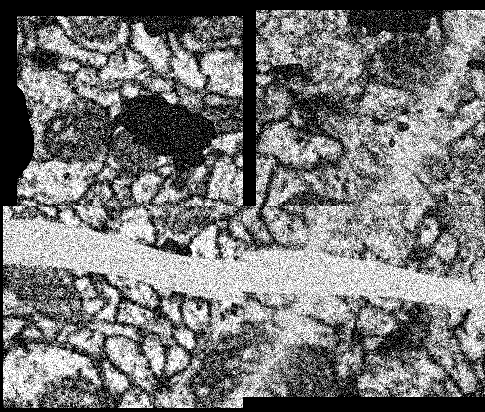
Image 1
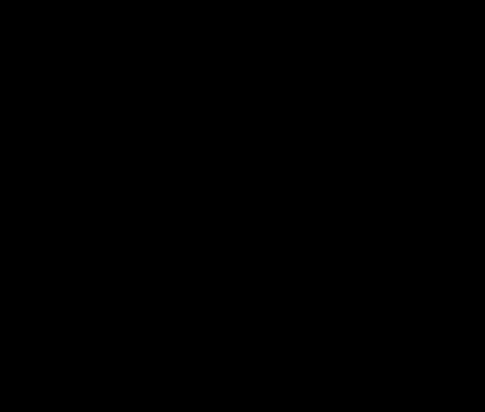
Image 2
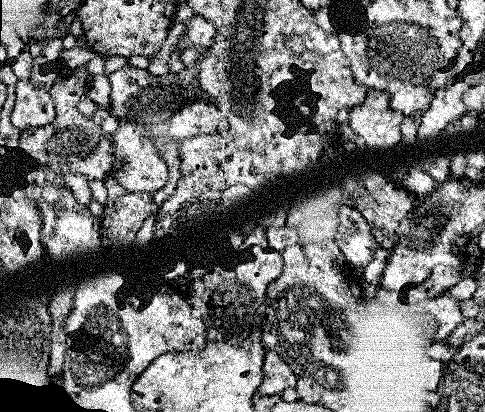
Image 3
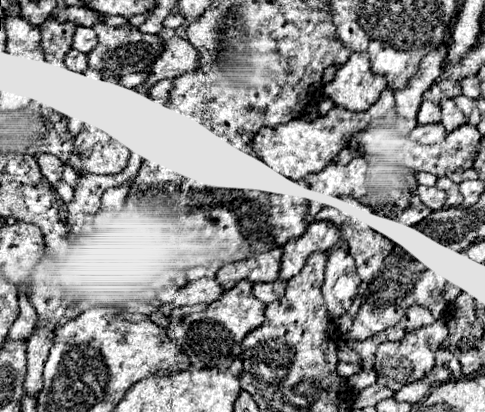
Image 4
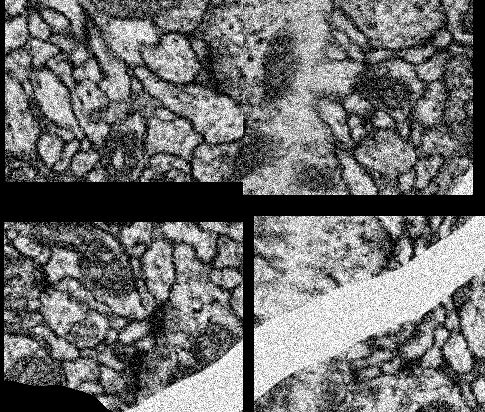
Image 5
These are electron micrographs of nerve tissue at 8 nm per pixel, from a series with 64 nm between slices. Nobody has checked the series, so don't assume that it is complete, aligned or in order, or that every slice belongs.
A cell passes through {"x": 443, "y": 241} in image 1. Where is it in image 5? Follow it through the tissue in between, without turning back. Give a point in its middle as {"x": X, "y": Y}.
{"x": 455, "y": 354}

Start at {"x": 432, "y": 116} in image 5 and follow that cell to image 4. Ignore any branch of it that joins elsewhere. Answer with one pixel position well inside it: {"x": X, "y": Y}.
{"x": 77, "y": 62}

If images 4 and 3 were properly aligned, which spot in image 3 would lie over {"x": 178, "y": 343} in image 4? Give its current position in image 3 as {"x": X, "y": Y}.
{"x": 198, "y": 309}

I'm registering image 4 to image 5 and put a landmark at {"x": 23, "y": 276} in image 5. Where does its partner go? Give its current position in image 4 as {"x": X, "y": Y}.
{"x": 465, "y": 313}

